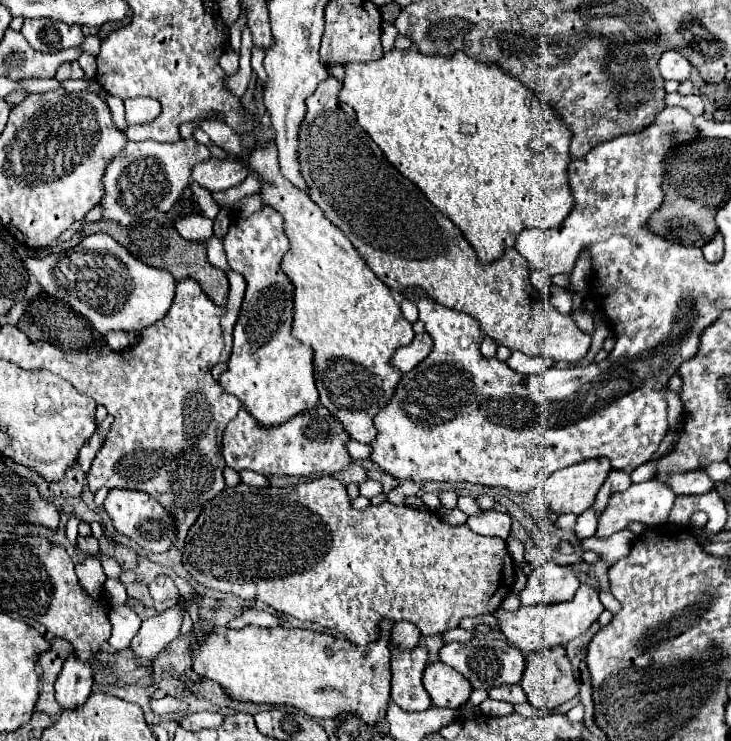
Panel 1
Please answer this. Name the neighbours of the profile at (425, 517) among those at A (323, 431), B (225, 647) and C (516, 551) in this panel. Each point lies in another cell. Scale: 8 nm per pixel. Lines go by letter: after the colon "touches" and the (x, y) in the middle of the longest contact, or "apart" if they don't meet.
A: touches (324, 474)
B: touches (374, 638)
C: touches (510, 554)

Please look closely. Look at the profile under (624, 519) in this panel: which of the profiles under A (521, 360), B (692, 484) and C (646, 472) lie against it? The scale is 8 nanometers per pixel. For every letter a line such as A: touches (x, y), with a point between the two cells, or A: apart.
A: apart
B: touches (670, 489)
C: touches (643, 481)

